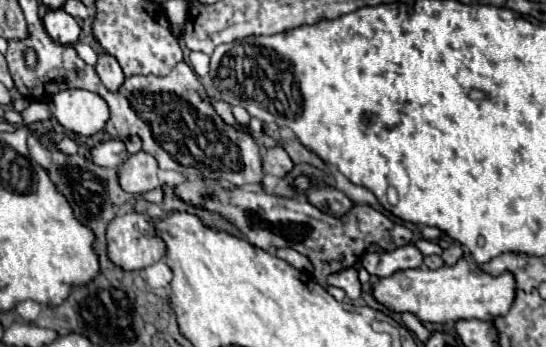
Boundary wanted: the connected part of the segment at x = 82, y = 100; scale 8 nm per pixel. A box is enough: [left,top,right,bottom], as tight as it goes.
[49,90,109,136]

